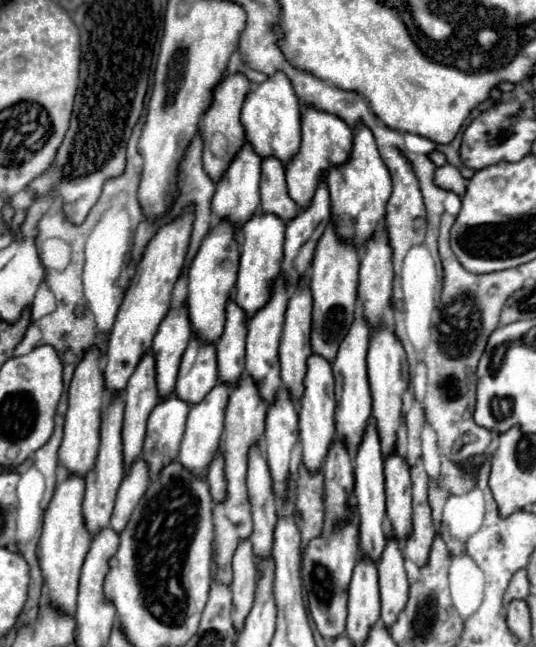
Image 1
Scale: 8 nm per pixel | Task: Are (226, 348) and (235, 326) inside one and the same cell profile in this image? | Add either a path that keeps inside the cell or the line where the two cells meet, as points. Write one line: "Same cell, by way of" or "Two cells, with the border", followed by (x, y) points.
Same cell, by way of (228, 337)

